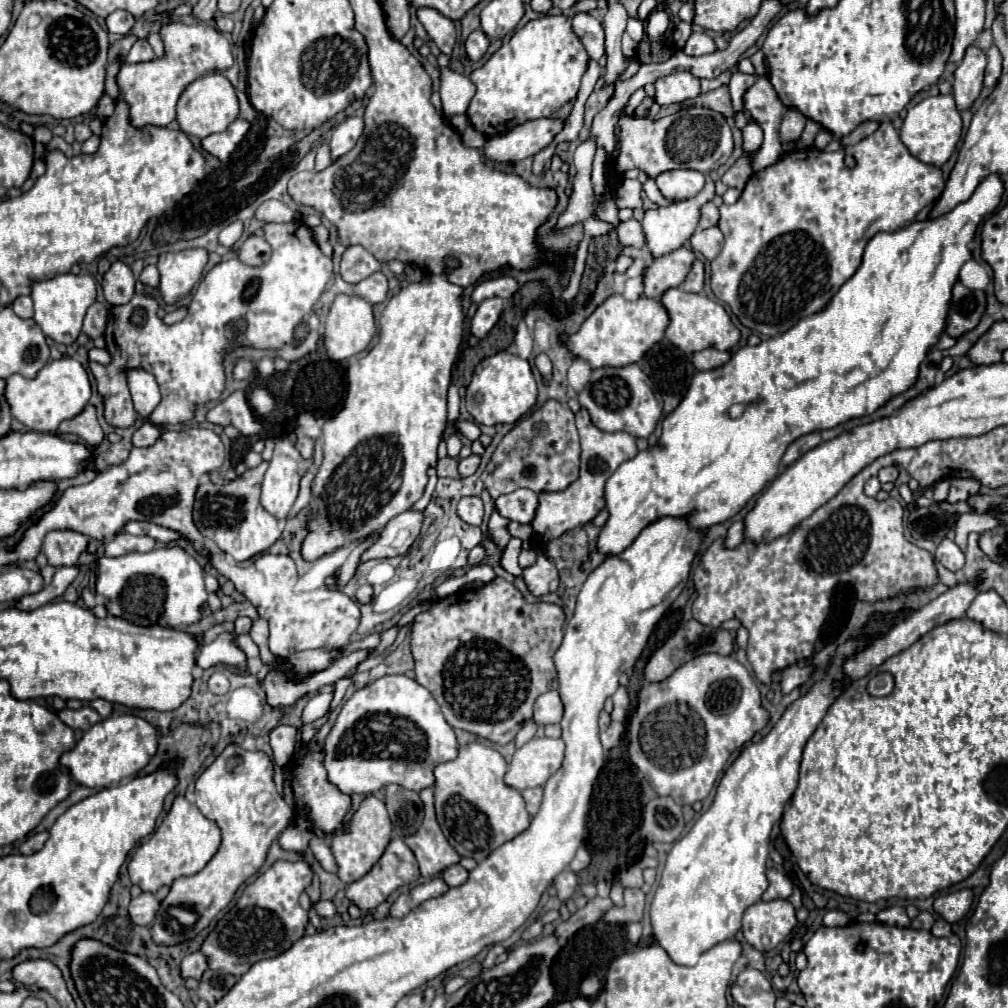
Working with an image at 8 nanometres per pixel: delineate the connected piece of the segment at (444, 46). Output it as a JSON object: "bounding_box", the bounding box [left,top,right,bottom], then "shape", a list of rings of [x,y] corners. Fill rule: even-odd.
{"bounding_box":[416,8,456,56],"shape":[[[418,8],[416,16],[418,16],[420,24],[424,26],[424,30],[428,32],[428,36],[432,38],[432,42],[440,48],[440,52],[450,56],[452,48],[454,48],[454,42],[456,42],[454,22],[446,16],[442,16],[434,8]]]}

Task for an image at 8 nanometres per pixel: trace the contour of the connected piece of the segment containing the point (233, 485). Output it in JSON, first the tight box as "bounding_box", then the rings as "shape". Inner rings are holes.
{"bounding_box":[194,460,280,562],"shape":[[[264,460],[256,468],[248,468],[242,476],[230,482],[200,484],[196,492],[196,502],[194,502],[196,528],[218,550],[232,556],[236,562],[244,562],[256,554],[262,554],[280,538],[278,520],[270,512],[266,512],[260,504],[260,482],[264,478],[266,468],[268,468],[268,462]]]}

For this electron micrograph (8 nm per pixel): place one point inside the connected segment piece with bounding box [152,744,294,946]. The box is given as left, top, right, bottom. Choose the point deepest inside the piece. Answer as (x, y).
(236, 791)

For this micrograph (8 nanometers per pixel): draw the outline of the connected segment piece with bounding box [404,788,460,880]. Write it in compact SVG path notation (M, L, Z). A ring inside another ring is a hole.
M424 788L418 792L420 800L424 804L424 822L416 834L410 838L404 838L404 842L410 846L414 852L418 864L420 864L420 874L424 880L430 880L438 876L444 868L458 864L460 856L456 850L448 844L444 838L436 814L434 814L434 792L432 788Z

